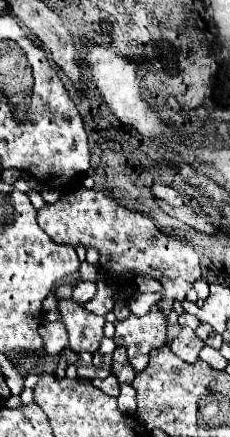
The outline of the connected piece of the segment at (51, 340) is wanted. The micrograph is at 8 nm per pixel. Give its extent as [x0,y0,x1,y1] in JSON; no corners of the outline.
[39,321,69,355]

